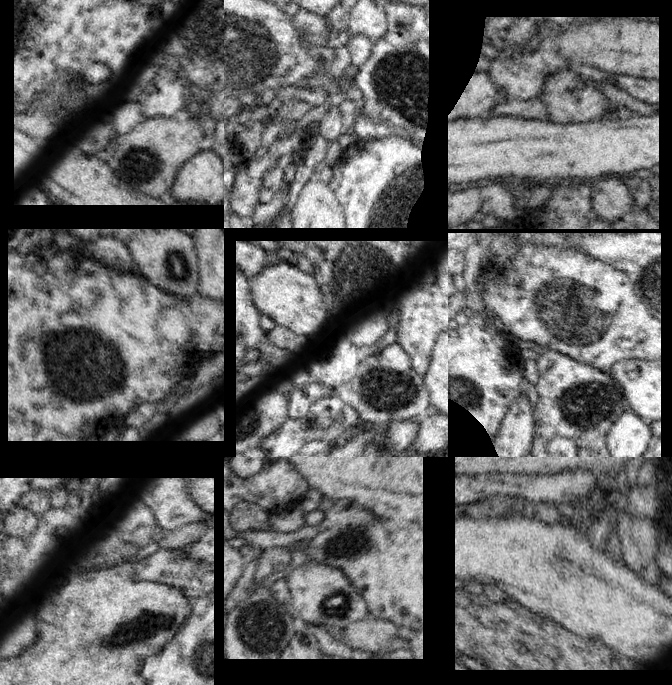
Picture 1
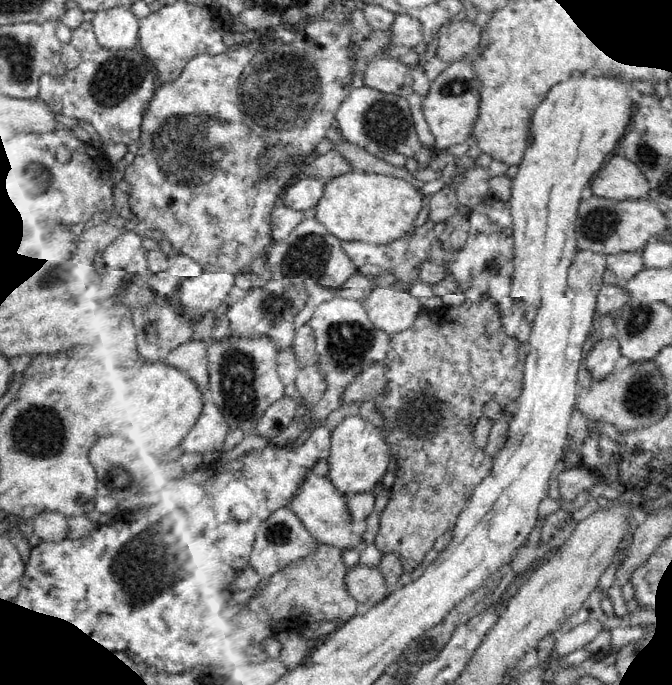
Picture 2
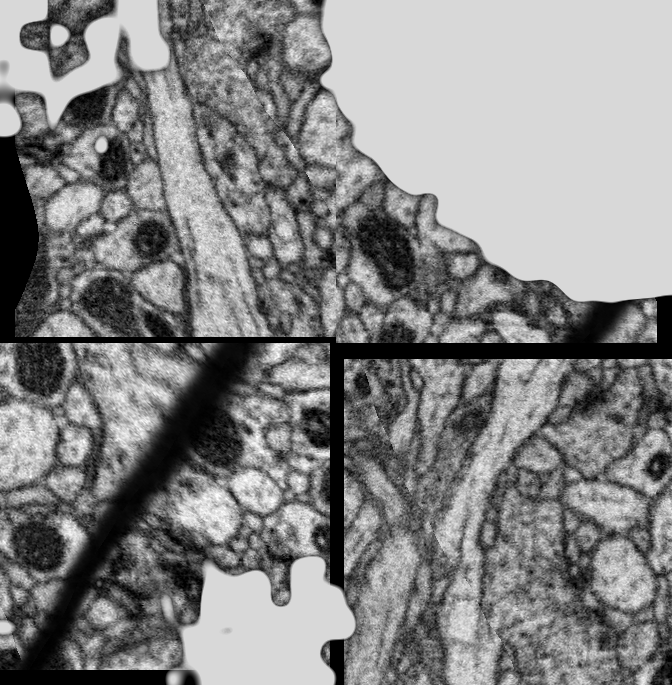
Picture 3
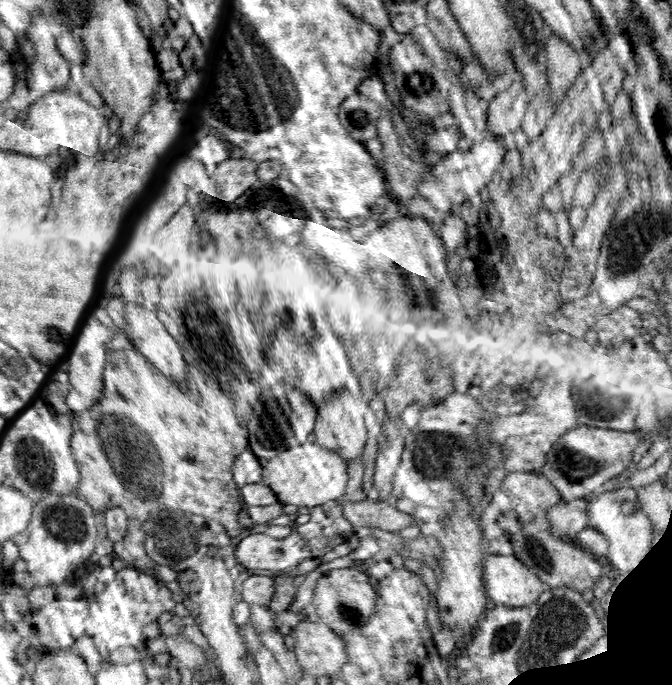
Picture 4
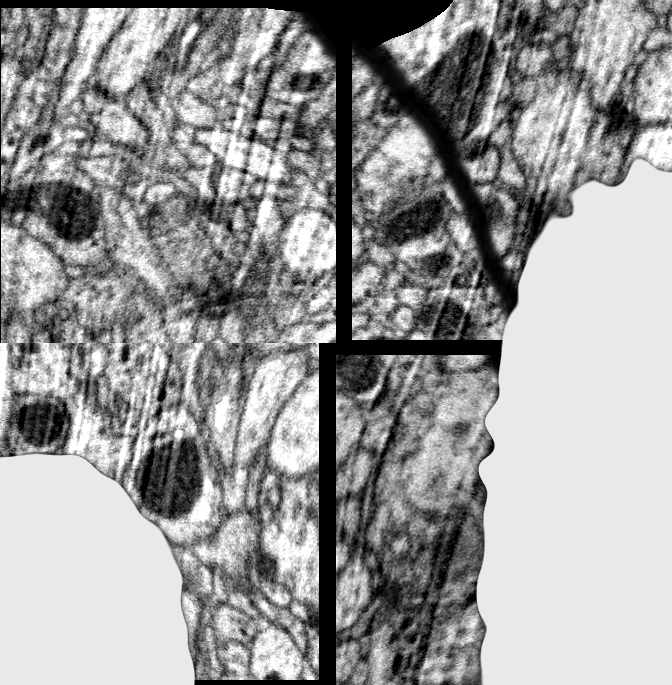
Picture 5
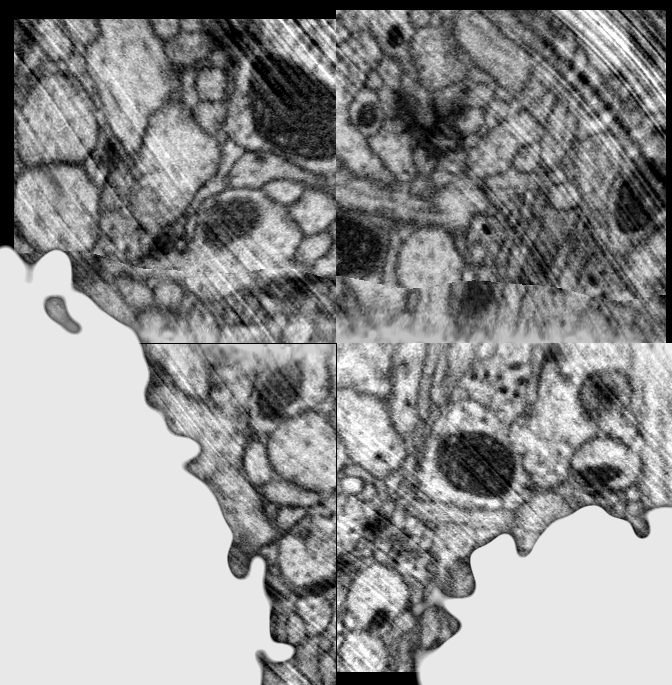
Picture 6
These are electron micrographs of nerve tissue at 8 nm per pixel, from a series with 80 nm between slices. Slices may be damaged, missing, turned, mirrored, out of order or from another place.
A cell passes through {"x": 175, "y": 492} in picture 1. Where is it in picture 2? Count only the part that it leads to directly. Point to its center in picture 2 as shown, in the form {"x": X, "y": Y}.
{"x": 159, "y": 329}

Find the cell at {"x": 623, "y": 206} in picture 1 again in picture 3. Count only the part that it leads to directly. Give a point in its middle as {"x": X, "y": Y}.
{"x": 540, "y": 456}

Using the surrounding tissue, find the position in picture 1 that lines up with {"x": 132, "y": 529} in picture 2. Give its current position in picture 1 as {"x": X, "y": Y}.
{"x": 92, "y": 411}

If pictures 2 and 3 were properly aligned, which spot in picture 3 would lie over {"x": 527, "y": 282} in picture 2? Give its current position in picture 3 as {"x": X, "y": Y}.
{"x": 193, "y": 161}

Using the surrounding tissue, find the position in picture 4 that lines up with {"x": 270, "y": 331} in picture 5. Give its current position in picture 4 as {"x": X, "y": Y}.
{"x": 375, "y": 349}

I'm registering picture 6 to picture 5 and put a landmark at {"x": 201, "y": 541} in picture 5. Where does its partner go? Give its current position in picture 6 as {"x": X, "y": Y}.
{"x": 437, "y": 506}

